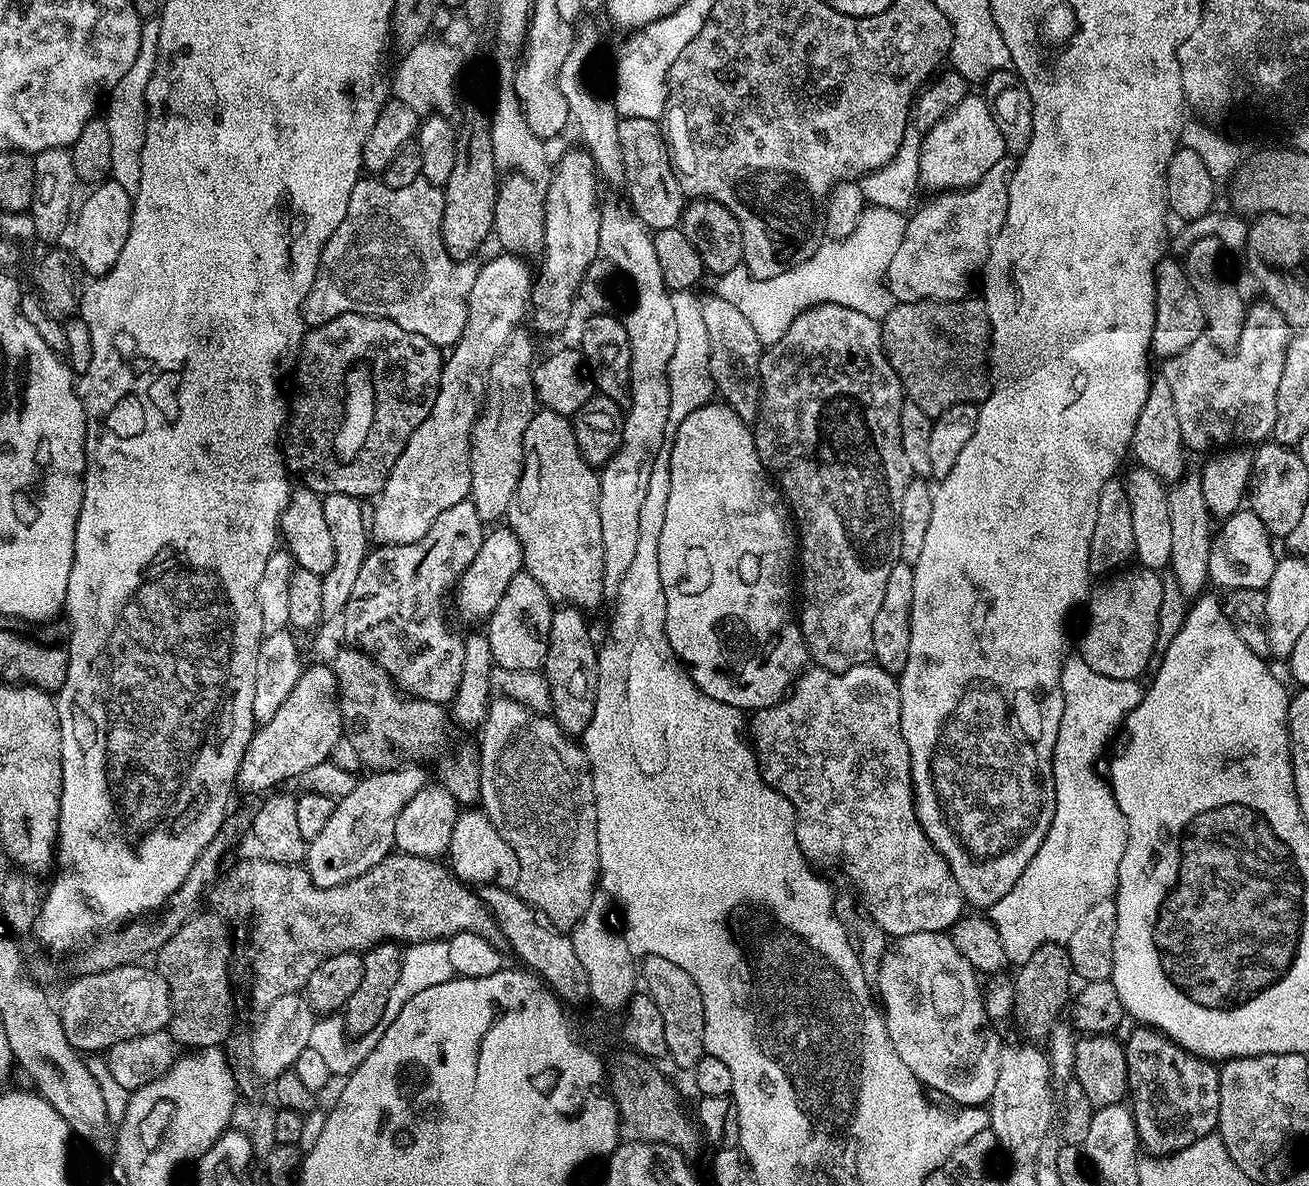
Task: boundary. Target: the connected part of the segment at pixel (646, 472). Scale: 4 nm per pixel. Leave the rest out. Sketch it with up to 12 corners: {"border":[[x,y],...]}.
{"border":[[600,210],[603,255],[632,283],[628,413],[599,469],[605,597],[638,550],[670,432],[678,322],[652,232]]}

